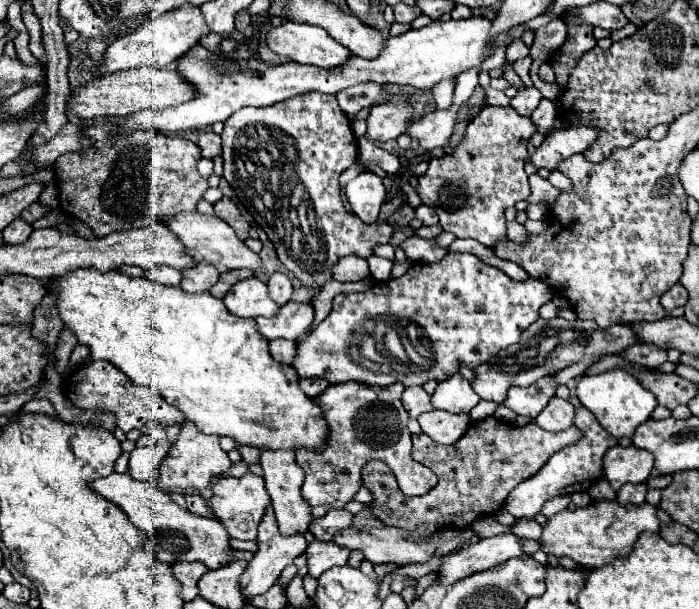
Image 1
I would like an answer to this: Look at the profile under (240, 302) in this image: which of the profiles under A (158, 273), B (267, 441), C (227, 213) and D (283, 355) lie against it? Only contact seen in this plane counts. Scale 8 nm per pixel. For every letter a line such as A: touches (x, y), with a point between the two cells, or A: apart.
A: apart
B: touches (235, 314)
C: apart
D: apart

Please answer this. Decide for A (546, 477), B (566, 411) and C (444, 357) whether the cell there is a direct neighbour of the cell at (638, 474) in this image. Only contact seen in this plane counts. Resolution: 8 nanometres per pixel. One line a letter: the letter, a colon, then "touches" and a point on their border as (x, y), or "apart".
A: touches (604, 454)
B: apart
C: apart

